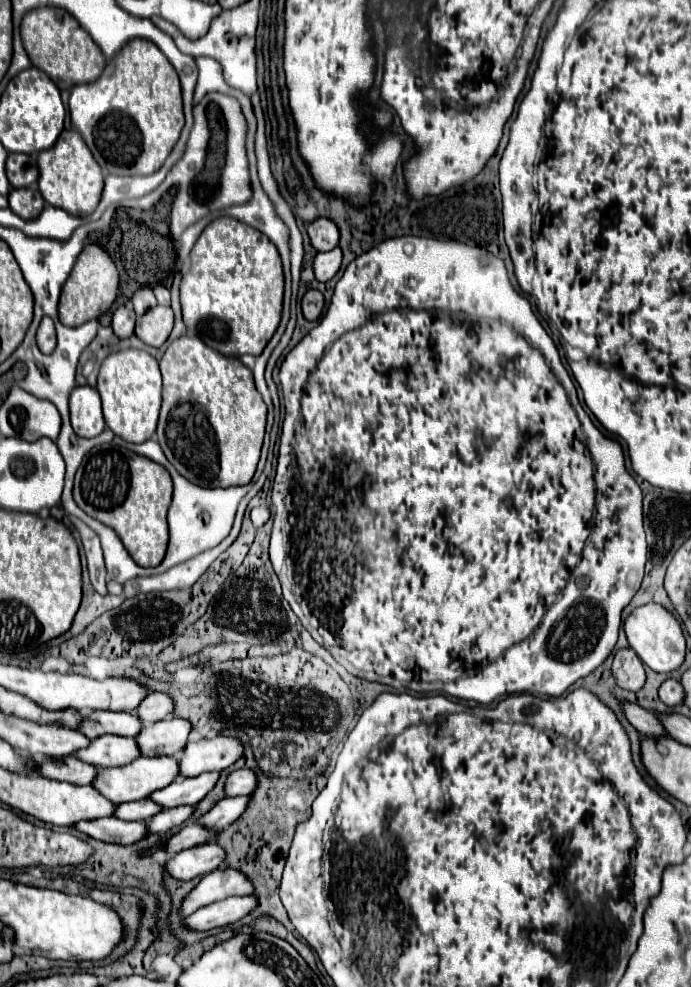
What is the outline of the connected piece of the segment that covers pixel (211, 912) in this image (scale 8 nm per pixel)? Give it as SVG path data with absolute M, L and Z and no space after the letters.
M254 894L248 896L232 896L222 902L210 904L206 908L196 910L192 916L186 918L186 926L194 930L212 930L220 926L228 926L250 914L258 906L258 898Z

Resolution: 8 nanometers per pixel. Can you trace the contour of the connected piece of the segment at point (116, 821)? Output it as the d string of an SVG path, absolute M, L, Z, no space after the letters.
M98 818L90 822L78 822L76 830L90 838L122 846L140 842L148 836L146 822L124 822L120 818Z

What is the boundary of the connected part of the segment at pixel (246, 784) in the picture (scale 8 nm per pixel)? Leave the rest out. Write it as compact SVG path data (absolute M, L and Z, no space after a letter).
M250 768L234 770L226 780L226 796L244 796L244 794L250 796L252 790L256 790L256 782L258 776L254 770Z

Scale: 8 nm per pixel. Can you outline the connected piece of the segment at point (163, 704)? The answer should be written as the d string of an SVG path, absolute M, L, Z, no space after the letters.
M154 692L142 700L136 710L136 716L144 724L156 724L160 720L174 716L174 700L164 692Z

